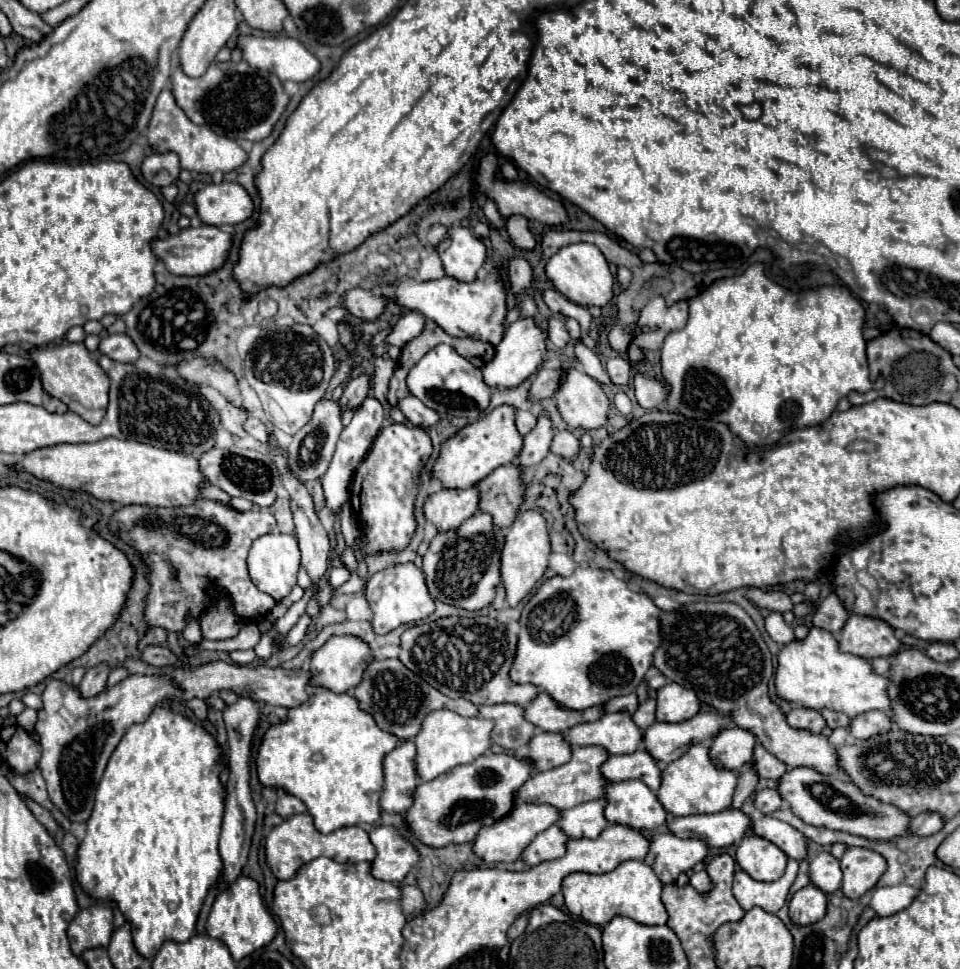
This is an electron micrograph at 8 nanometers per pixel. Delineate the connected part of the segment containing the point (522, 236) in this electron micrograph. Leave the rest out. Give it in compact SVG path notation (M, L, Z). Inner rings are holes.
M511 216L507 220L507 232L509 232L511 242L521 250L533 250L537 244L535 236L529 232L527 218L523 218L523 216Z

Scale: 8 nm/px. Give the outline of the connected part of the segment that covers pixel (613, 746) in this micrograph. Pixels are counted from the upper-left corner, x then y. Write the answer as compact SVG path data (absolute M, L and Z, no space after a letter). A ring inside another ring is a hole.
M627 712L603 714L595 722L577 724L563 734L571 746L601 746L609 754L631 754L641 746L643 732L633 724Z

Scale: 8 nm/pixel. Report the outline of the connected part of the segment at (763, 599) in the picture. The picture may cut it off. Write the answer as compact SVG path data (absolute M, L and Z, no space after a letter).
M749 588L745 596L759 608L765 610L777 610L777 612L787 612L793 610L791 598L781 592L781 590L761 590L761 588Z

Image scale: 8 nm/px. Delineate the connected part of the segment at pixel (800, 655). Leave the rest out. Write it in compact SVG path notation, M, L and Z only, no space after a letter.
M811 628L803 640L793 640L793 642L785 644L777 652L777 662L779 662L779 666L775 670L775 692L781 700L793 702L793 704L799 704L805 708L813 708L813 710L829 708L835 712L843 712L849 718L853 718L861 712L867 712L867 710L889 712L889 698L885 696L885 688L887 688L889 680L885 676L873 674L869 660L841 652L835 636L829 632L821 632L821 628Z

